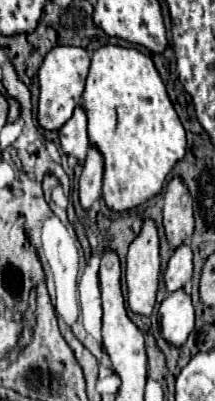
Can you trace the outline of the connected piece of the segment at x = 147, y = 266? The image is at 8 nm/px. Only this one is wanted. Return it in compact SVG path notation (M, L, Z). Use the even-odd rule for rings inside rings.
M151 219L143 223L141 233L129 245L127 253L127 301L137 315L151 315L159 283L159 237Z

